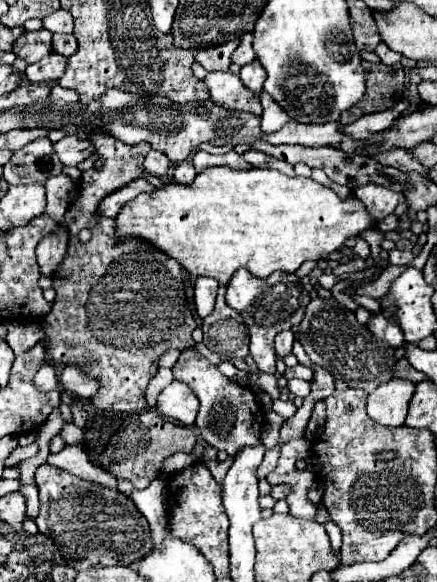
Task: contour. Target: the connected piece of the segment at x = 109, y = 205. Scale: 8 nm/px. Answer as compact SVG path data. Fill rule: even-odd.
M143 177L135 179L133 183L117 189L115 193L107 195L101 203L99 203L99 215L101 217L117 217L117 213L121 211L121 207L125 203L129 203L131 199L135 199L139 193L151 193L155 187L151 183L147 183Z

